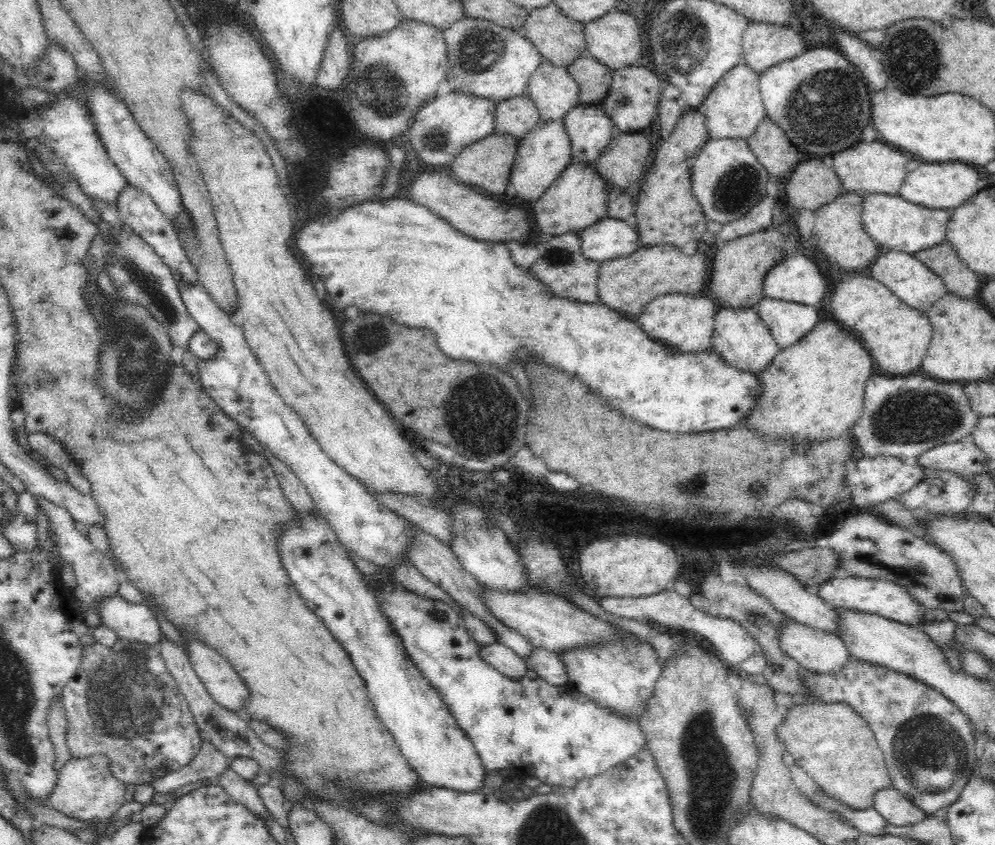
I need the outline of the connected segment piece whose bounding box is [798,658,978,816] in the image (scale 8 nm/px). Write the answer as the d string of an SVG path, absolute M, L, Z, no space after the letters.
M851 658L846 660L844 668L840 668L838 672L818 674L800 668L798 677L802 685L810 691L807 700L848 703L868 723L883 752L892 787L914 803L920 811L931 816L959 800L969 778L975 772L974 766L978 765L974 751L976 730L967 716L943 694L911 676L894 672L881 664Z

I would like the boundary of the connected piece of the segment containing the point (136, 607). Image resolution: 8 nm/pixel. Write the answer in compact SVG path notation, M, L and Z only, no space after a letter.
M110 595L99 602L97 613L101 625L111 628L118 639L159 646L159 622L144 602L131 603L120 595Z

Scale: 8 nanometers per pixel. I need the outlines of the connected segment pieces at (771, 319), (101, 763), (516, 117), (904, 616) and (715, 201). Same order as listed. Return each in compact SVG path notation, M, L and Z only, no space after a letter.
M764 297L756 310L780 350L799 342L820 322L814 307L784 300Z
M92 754L88 758L74 758L60 769L52 794L50 807L84 823L100 823L110 819L125 804L126 785L112 776L109 760L103 754Z
M523 94L496 103L493 134L511 134L521 139L539 122L536 103Z
M840 574L830 578L828 582L814 587L813 590L817 596L835 610L838 610L838 608L857 610L866 614L877 614L882 618L889 618L900 624L917 626L922 620L925 608L921 608L905 588L906 586L898 586L880 579L864 579Z
M709 138L693 160L691 191L703 208L707 219L726 224L745 215L767 195L768 178L778 179L776 176L768 176L746 139Z

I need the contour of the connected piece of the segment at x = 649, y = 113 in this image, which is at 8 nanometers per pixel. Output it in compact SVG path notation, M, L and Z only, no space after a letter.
M641 62L614 70L608 95L600 101L606 116L613 122L613 136L622 132L643 131L644 128L650 126L656 116L656 108L664 96L664 89L662 78L652 69L644 67Z

